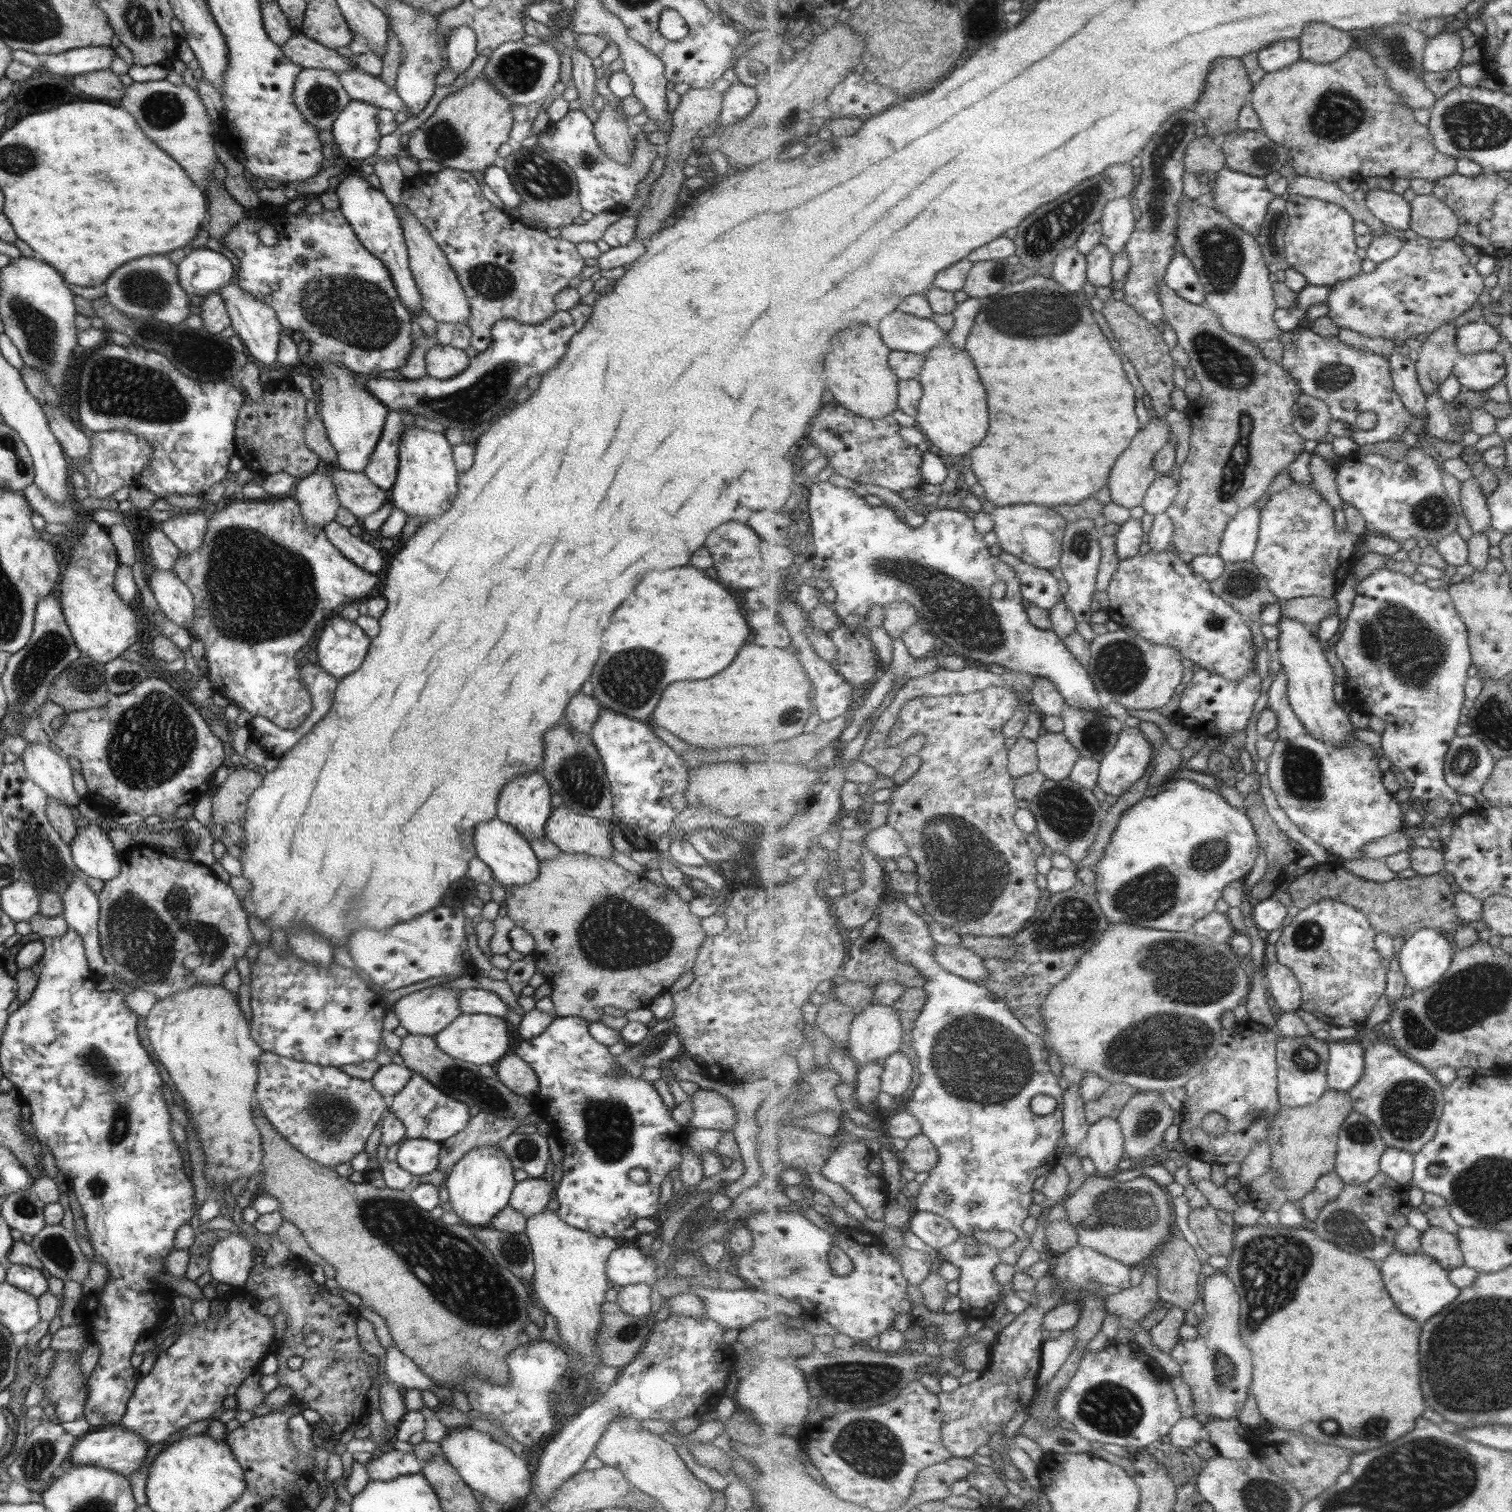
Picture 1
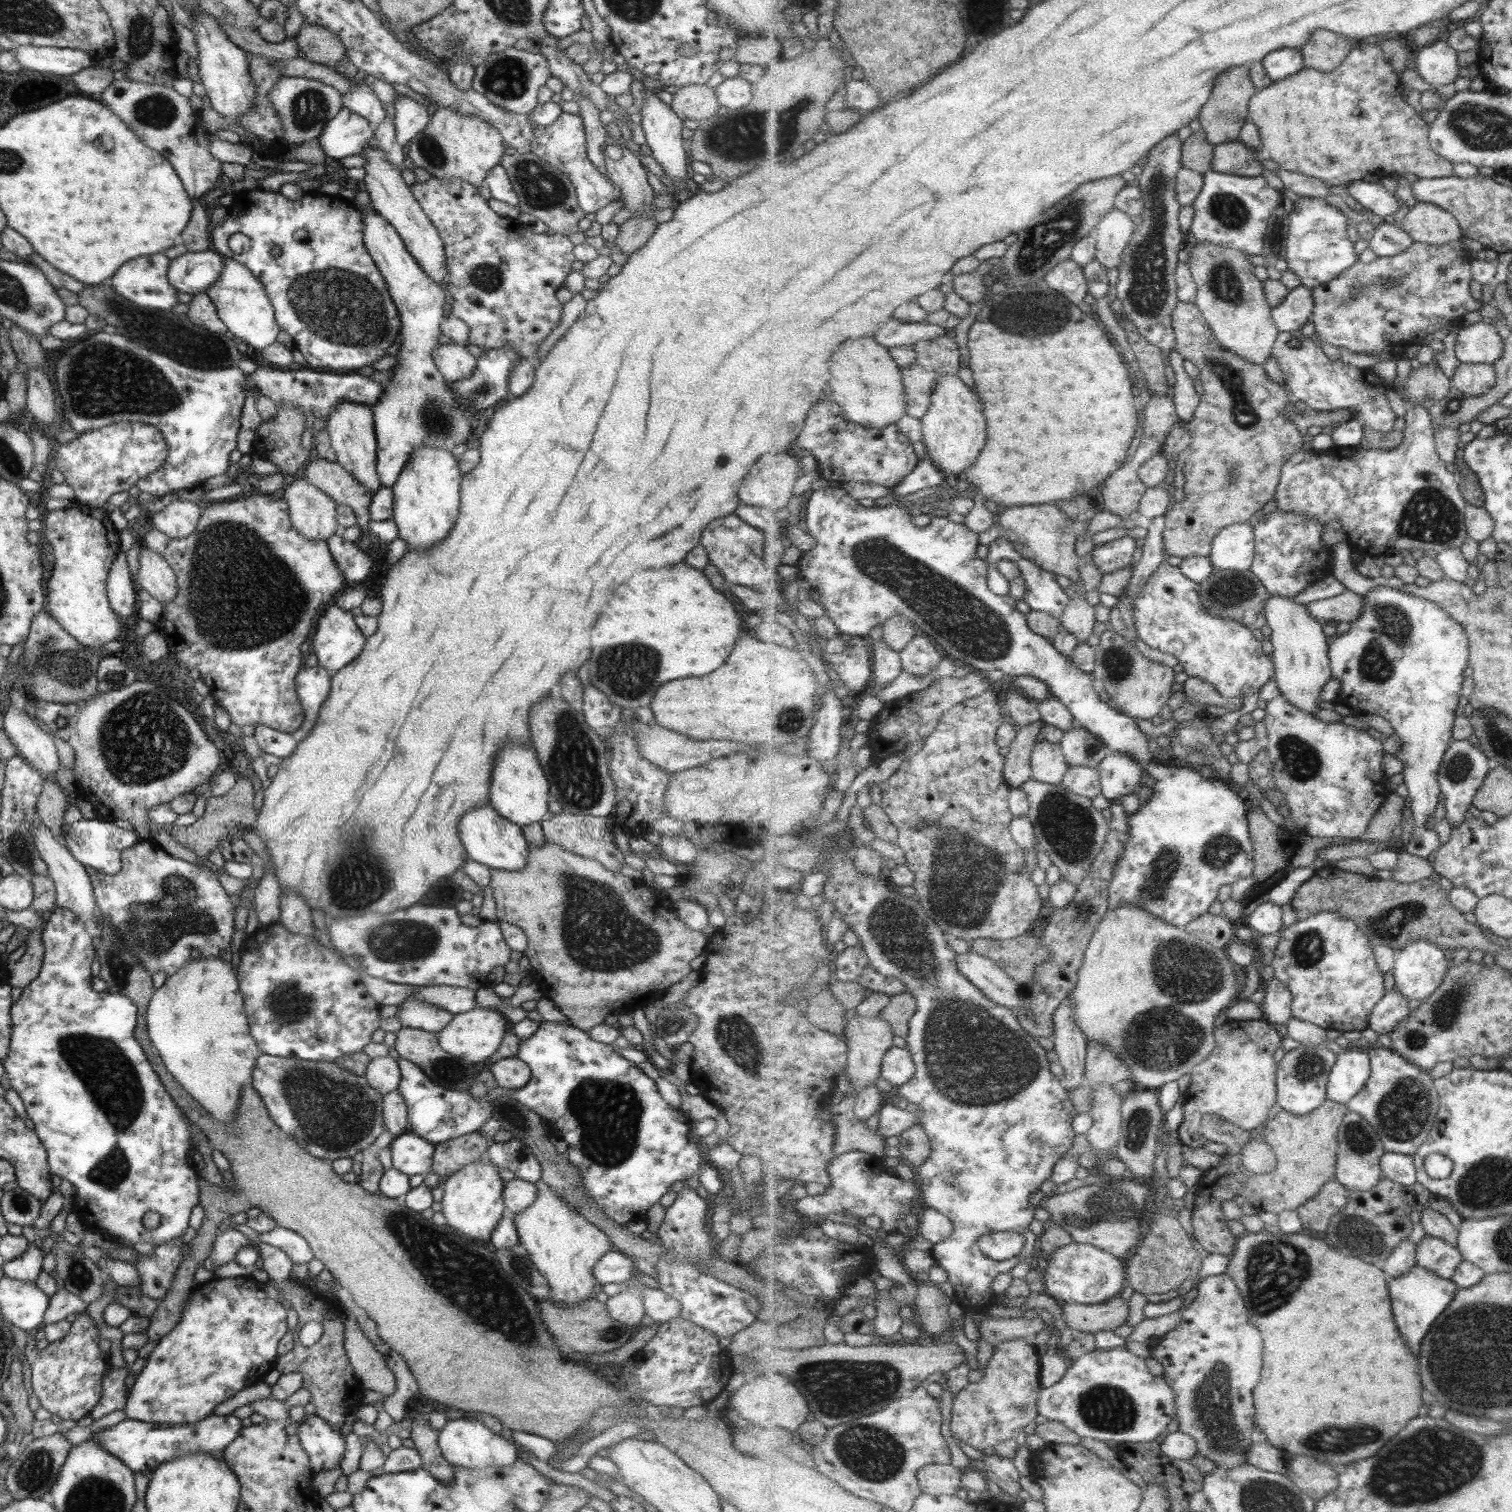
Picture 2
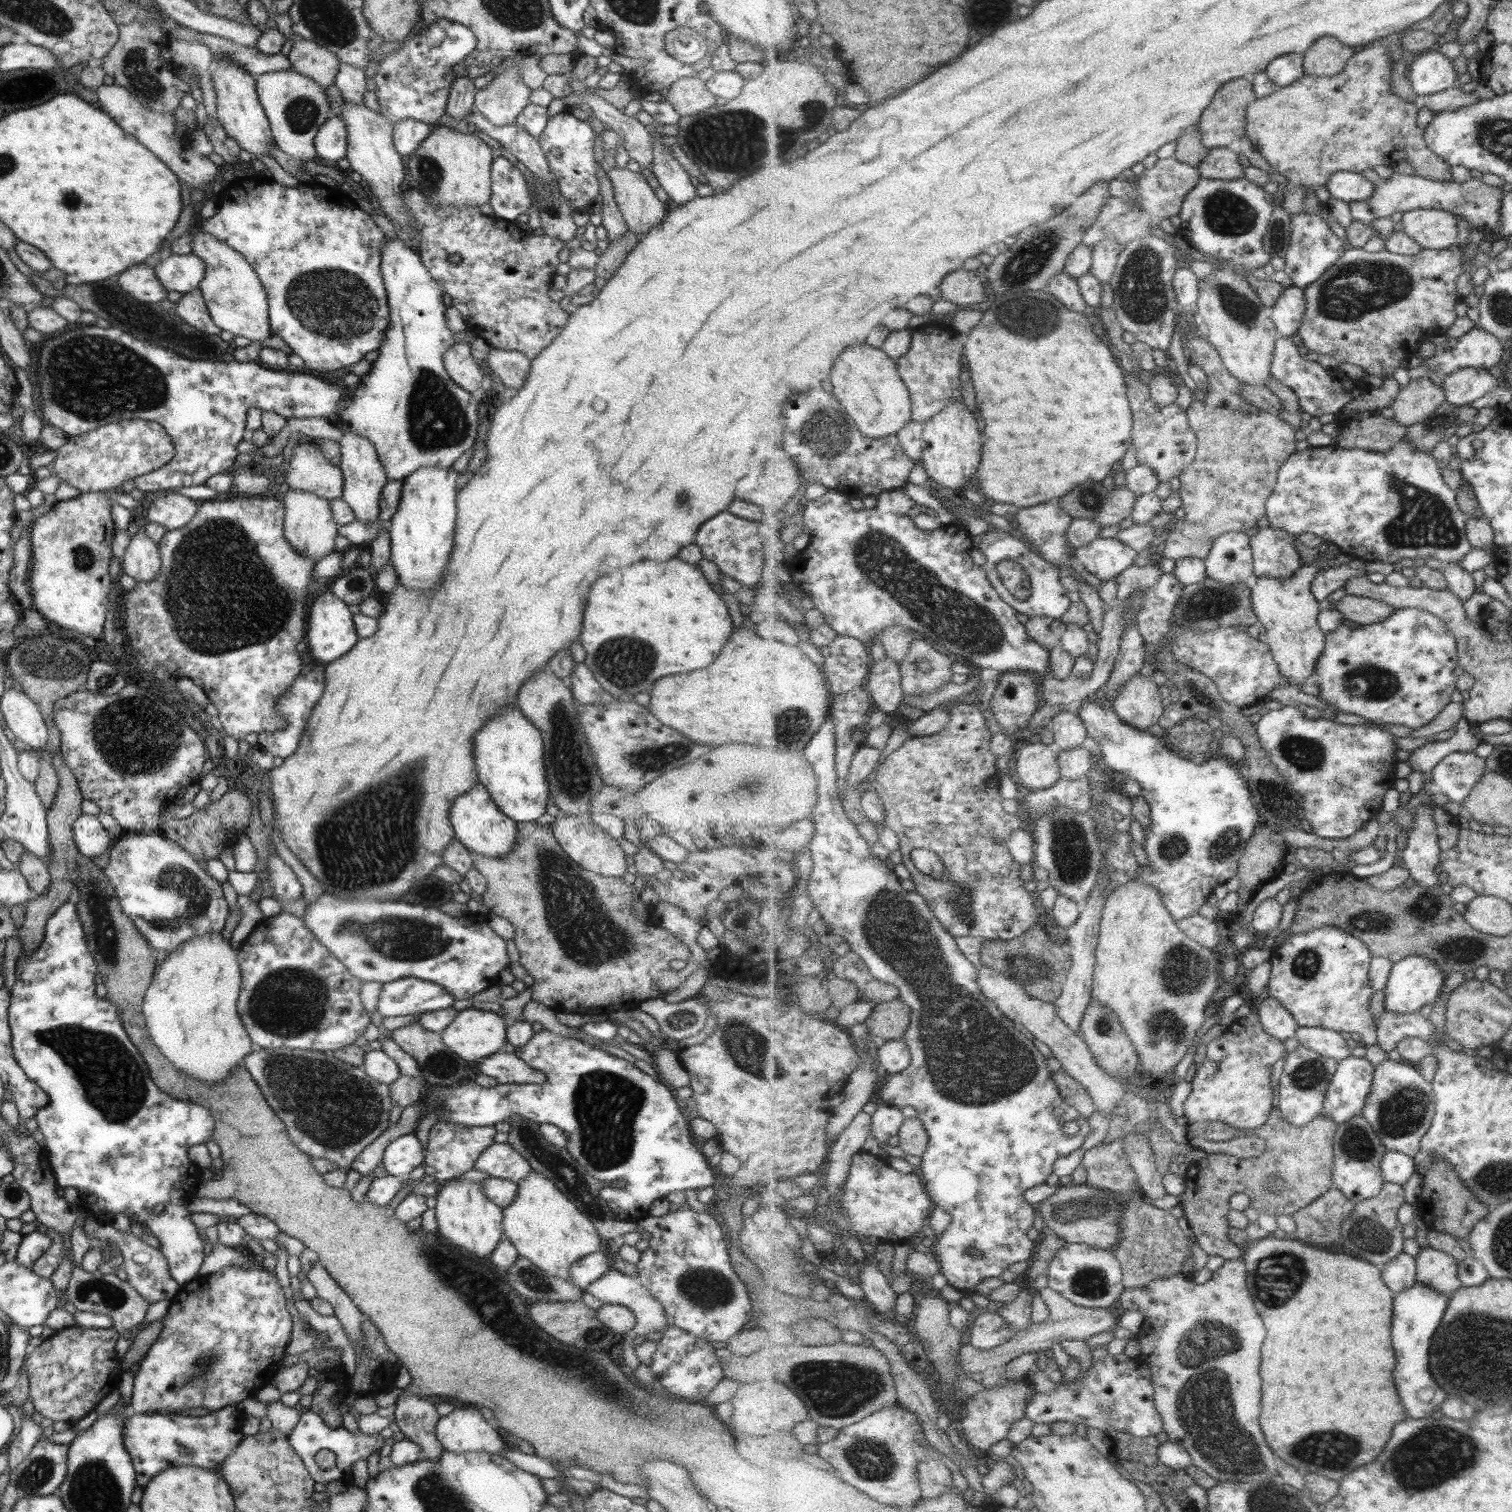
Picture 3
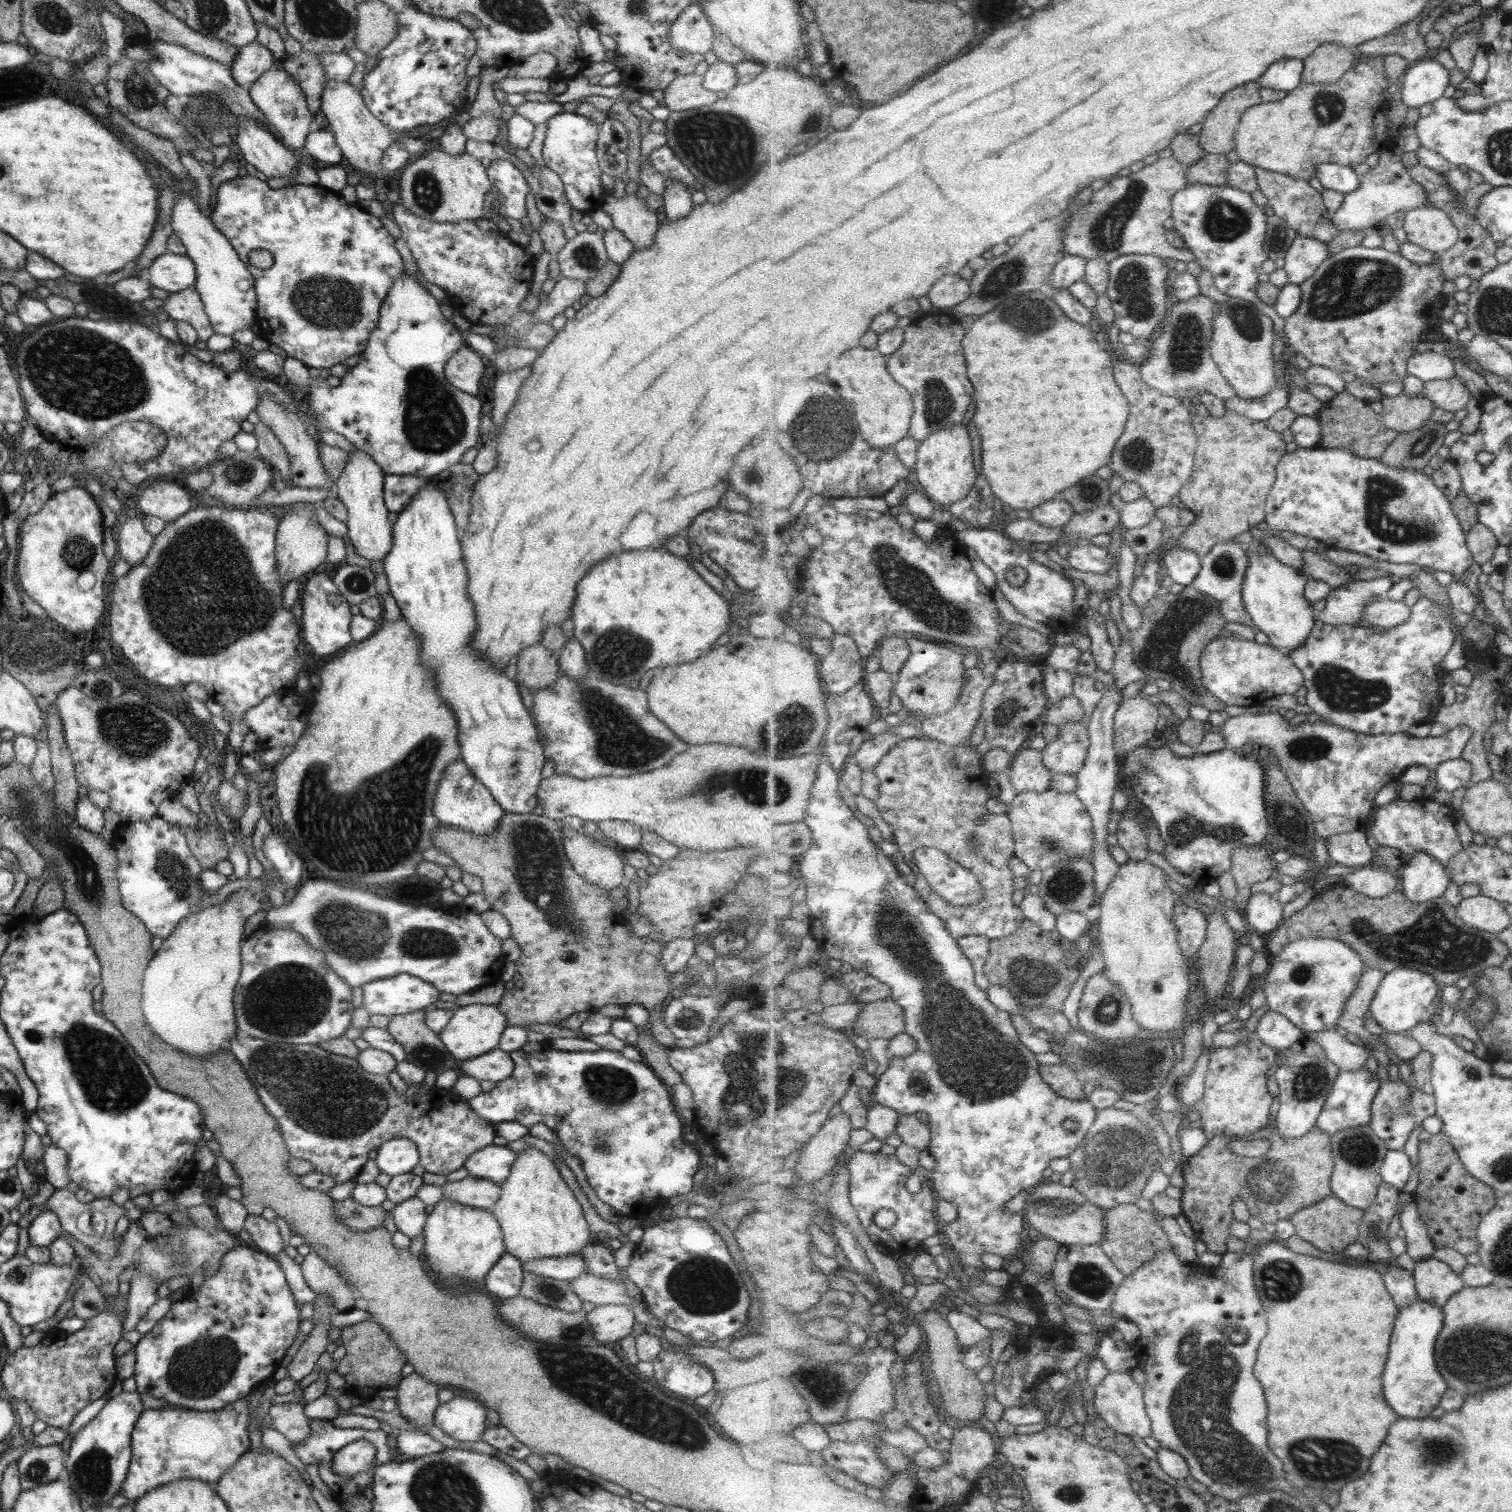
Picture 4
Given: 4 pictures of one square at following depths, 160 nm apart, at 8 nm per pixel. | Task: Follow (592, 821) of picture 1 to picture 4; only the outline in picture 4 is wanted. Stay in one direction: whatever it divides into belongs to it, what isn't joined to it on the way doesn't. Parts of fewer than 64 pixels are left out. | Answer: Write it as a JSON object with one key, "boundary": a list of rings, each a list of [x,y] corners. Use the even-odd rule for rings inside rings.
{"boundary":[[[562,826],[562,847],[575,874],[601,890],[617,888],[629,879],[615,849],[601,845],[592,836],[585,837],[582,830]]]}

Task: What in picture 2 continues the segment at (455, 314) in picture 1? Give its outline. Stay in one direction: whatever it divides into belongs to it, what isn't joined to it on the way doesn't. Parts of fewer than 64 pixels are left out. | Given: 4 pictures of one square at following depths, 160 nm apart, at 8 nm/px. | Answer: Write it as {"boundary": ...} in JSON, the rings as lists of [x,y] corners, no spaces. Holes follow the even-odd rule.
{"boundary":[[[374,136],[366,142],[359,155],[364,158],[362,168],[365,170],[365,178],[363,178],[363,182],[369,199],[371,199],[373,210],[393,227],[409,254],[421,265],[429,278],[432,278],[444,290],[446,295],[443,302],[446,309],[451,308],[451,304],[455,301],[446,292],[446,268],[442,241],[431,221],[425,217],[418,203],[413,199],[410,188],[401,179],[401,169],[395,168],[393,163],[387,160]]]}

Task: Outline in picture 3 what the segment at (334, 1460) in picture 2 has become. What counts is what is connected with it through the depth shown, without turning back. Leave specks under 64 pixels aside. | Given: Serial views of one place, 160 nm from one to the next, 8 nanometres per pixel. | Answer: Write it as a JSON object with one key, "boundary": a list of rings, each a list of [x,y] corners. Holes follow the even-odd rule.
{"boundary":[[[308,1410],[301,1411],[297,1424],[286,1437],[289,1446],[302,1460],[309,1476],[315,1483],[321,1482],[323,1485],[331,1480],[337,1480],[338,1478],[339,1480],[345,1481],[346,1484],[350,1484],[351,1466],[353,1466],[357,1460],[366,1460],[369,1454],[378,1452],[381,1446],[383,1446],[384,1440],[379,1433],[367,1435],[361,1433],[361,1431],[345,1430],[342,1426],[329,1428],[319,1415]],[[318,1450],[331,1450],[335,1455],[336,1465],[328,1468],[321,1468],[314,1464],[313,1456]]]}

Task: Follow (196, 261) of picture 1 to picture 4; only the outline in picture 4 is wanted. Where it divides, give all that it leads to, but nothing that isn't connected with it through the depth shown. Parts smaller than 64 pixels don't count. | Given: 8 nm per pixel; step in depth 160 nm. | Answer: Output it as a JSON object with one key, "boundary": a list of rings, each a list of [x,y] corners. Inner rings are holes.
{"boundary":[[[169,252],[154,258],[144,274],[151,287],[169,293],[193,286],[196,277],[189,258]]]}

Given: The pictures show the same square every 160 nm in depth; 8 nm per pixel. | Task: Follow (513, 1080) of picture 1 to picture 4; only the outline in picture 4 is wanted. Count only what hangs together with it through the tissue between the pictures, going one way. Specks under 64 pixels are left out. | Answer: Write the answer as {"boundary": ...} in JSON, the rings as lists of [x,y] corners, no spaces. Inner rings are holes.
{"boundary":[[[495,1048],[489,1052],[480,1054],[472,1059],[461,1062],[460,1068],[463,1074],[489,1082],[499,1082],[507,1078],[513,1070],[514,1064],[508,1053]]]}

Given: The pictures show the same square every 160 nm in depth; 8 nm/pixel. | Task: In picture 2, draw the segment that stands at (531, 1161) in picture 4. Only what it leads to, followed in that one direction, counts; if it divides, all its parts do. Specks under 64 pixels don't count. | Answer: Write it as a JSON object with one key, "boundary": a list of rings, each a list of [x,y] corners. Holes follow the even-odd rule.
{"boundary":[[[541,1179],[534,1182],[537,1189],[535,1200],[521,1212],[512,1215],[512,1223],[515,1227],[518,1244],[525,1248],[530,1256],[530,1261],[540,1276],[548,1282],[550,1294],[545,1300],[555,1303],[560,1307],[572,1307],[585,1299],[592,1297],[599,1289],[593,1281],[593,1266],[600,1259],[600,1256],[609,1250],[613,1250],[609,1239],[596,1226],[589,1224],[577,1211],[564,1204],[560,1198],[550,1190],[549,1186]]]}

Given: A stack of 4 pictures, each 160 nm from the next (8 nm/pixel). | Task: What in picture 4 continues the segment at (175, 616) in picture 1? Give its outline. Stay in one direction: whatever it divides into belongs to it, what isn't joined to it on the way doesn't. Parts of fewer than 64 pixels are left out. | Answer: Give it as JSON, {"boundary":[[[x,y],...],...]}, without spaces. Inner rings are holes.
{"boundary":[[[131,516],[123,524],[114,528],[113,537],[116,539],[117,555],[133,566],[147,554],[153,536],[146,530],[143,520]]]}

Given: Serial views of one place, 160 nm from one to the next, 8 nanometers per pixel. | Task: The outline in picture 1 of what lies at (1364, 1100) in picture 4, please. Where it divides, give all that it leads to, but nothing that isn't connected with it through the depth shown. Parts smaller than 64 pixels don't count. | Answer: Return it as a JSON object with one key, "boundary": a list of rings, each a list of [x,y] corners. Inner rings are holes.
{"boundary":[[[1329,1041],[1328,1088],[1351,1090],[1364,1076],[1365,1044]]]}

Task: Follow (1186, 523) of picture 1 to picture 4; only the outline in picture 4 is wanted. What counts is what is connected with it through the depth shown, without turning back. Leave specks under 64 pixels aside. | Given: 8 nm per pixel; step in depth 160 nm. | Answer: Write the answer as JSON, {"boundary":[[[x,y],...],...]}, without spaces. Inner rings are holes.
{"boundary":[[[1228,410],[1223,416],[1210,413],[1209,416],[1193,416],[1192,425],[1198,436],[1194,471],[1190,481],[1178,494],[1180,505],[1192,511],[1196,518],[1176,538],[1173,547],[1192,550],[1199,556],[1209,554],[1211,549],[1222,542],[1232,540],[1247,530],[1255,532],[1255,526],[1266,520],[1266,501],[1277,480],[1277,465],[1292,446],[1285,442],[1283,433],[1271,430],[1266,421],[1251,420],[1248,416]]]}

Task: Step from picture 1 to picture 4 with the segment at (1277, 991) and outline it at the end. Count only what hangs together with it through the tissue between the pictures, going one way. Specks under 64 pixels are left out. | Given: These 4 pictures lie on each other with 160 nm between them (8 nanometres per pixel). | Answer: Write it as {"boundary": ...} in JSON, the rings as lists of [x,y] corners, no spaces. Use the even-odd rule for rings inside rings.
{"boundary":[[[1274,1010],[1267,1011],[1259,1021],[1258,1037],[1267,1045],[1278,1050],[1293,1050],[1305,1037],[1305,1031],[1293,1024],[1286,1015]]]}

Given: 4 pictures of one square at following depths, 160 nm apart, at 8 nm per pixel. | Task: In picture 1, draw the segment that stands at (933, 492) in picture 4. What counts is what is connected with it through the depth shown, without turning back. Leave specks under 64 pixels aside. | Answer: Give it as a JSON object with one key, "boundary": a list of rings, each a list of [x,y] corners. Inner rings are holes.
{"boundary":[[[947,337],[929,350],[925,362],[917,378],[924,388],[920,413],[916,416],[917,427],[943,455],[963,458],[979,446],[989,432],[987,392],[981,384],[978,368],[965,347],[964,351],[955,348]]]}

